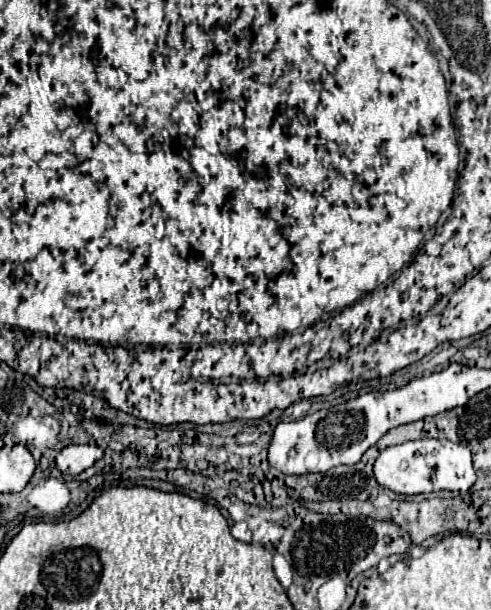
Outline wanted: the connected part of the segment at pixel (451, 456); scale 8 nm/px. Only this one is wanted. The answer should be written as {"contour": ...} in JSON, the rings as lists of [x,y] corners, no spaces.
{"contour":[[[419,439],[387,447],[379,453],[373,473],[379,485],[401,495],[419,495],[431,491],[459,491],[465,493],[475,483],[475,469],[471,465],[471,451],[447,439]]]}

